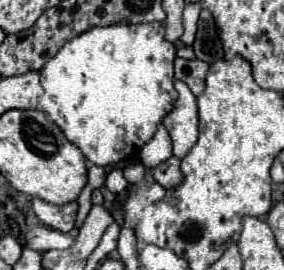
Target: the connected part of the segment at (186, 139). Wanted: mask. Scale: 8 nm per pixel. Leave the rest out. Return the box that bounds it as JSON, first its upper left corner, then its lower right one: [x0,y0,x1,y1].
[162,81,198,159]

